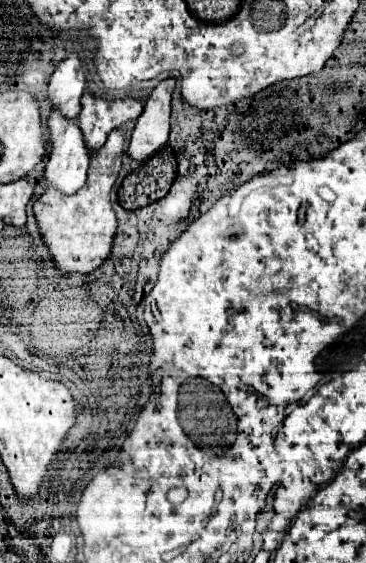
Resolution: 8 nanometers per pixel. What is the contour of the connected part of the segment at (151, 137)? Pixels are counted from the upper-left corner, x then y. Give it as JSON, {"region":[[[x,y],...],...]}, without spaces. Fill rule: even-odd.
{"region":[[[174,79],[162,81],[144,105],[142,115],[130,137],[128,155],[136,161],[146,161],[168,141],[170,131],[170,97],[174,91]]]}

